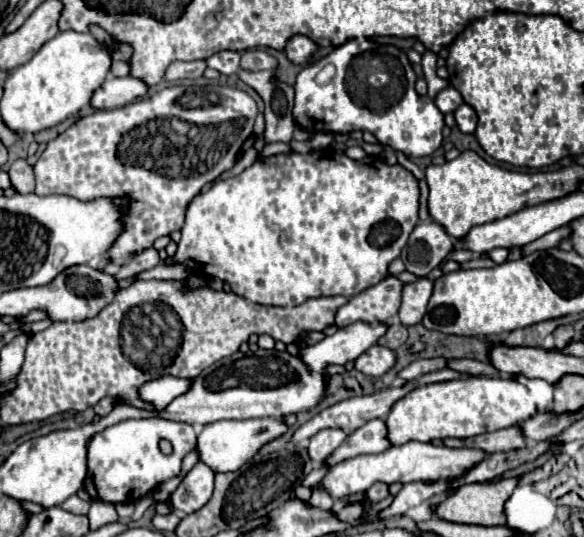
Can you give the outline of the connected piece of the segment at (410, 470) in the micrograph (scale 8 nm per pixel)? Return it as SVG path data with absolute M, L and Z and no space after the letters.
M410 441L398 447L388 447L384 453L378 455L360 455L352 457L348 461L342 461L340 465L334 465L328 469L328 473L322 477L322 481L316 485L318 489L326 491L334 499L354 495L354 493L364 493L368 491L374 483L410 483L410 481L436 481L436 479L450 479L466 469L474 467L480 463L484 453L480 449L450 449L450 447L436 447L432 443L420 443L420 441Z

